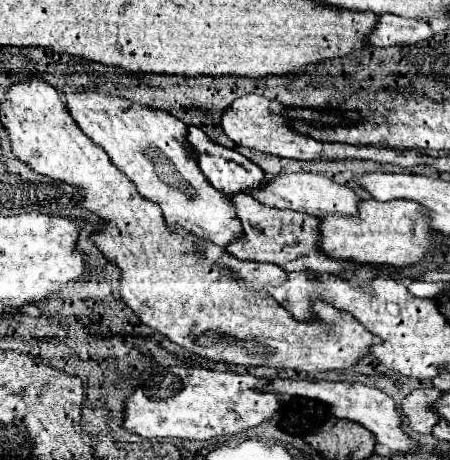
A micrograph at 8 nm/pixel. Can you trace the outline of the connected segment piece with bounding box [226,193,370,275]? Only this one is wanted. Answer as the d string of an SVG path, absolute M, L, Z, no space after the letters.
M236 193L232 197L232 203L236 207L238 219L242 221L244 239L230 243L226 251L242 261L274 263L284 271L320 271L334 275L340 275L344 271L358 271L360 267L370 267L366 263L342 263L342 259L326 259L326 255L318 251L318 217L266 207L264 203L256 203L256 199L246 193Z

